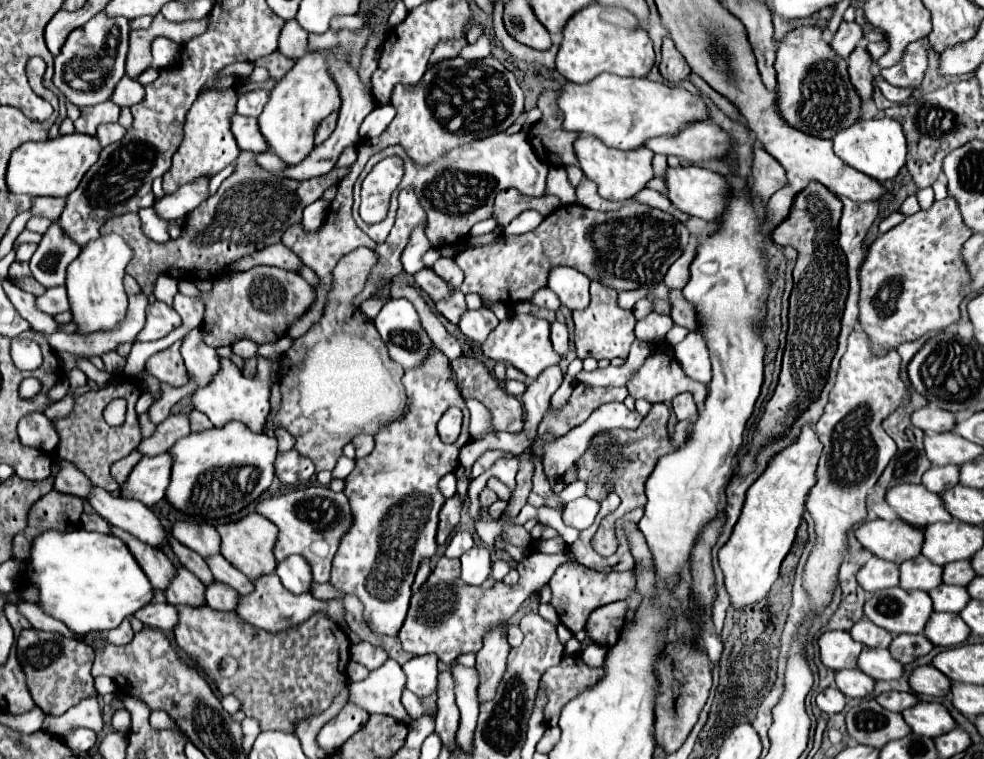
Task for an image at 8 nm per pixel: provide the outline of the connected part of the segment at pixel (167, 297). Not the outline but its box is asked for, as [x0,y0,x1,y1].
[154,276,178,306]

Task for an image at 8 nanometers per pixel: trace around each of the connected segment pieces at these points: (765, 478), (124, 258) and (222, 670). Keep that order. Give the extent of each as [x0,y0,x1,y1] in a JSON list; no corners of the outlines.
[[718,426,822,610],[66,234,134,334],[174,606,350,732]]

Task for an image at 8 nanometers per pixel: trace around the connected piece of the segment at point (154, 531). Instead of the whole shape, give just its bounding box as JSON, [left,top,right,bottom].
[88,488,168,550]

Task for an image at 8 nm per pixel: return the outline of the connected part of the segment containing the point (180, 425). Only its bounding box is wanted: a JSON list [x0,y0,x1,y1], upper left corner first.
[138,414,190,456]

